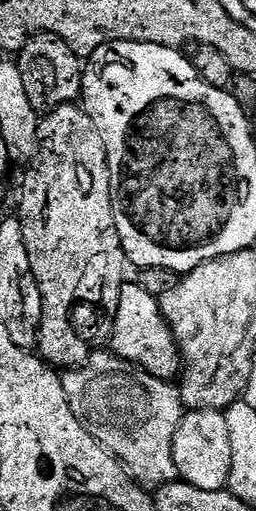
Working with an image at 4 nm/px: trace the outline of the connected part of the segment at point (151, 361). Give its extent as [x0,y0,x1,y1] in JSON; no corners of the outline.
[111,282,183,381]

